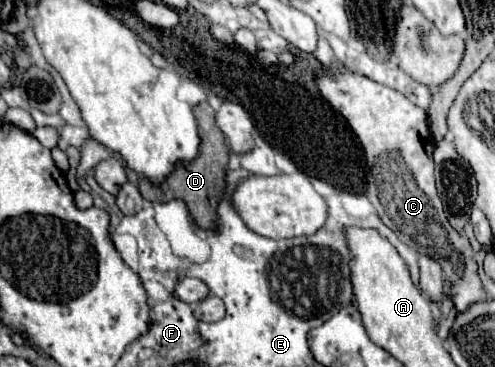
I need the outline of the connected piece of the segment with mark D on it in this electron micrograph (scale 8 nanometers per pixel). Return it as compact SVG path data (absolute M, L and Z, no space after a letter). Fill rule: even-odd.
M207 101L195 105L193 113L195 113L197 127L199 127L199 137L201 137L199 155L193 161L177 163L175 169L171 171L171 175L165 181L161 181L159 185L151 183L147 177L141 177L139 179L139 191L149 201L169 201L169 199L181 197L187 203L189 213L195 219L195 223L199 223L201 227L211 227L213 217L215 217L215 207L217 207L217 193L223 189L223 177L225 177L225 171L227 171L229 147L225 145L223 133L219 131L219 127L215 123L215 111ZM219 155L221 155L221 165L219 165Z

